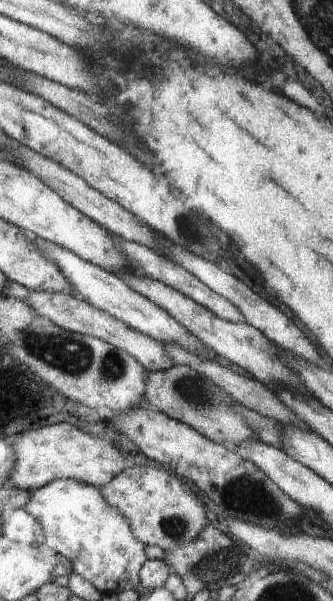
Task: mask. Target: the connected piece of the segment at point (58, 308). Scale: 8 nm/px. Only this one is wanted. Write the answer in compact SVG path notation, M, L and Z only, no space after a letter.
M34 291L27 302L31 303L40 312L40 316L50 318L55 324L67 330L94 336L111 342L111 344L119 348L128 350L153 373L159 371L165 372L176 365L172 352L166 347L163 341L157 340L155 337L129 326L129 324L123 322L123 319L119 320L115 318L114 314L108 313L106 310L91 304L87 299L62 292Z

